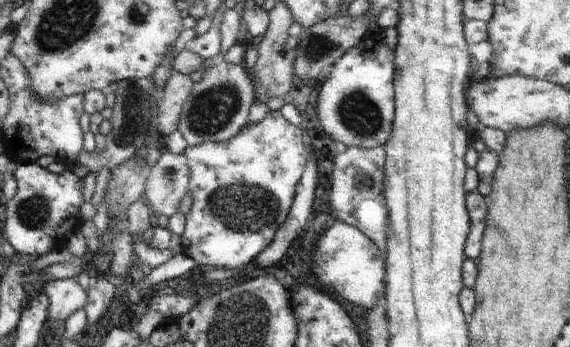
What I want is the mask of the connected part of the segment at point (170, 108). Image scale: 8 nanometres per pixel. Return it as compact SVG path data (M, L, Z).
M172 71L170 78L165 81L162 98L155 109L155 114L157 114L157 128L159 128L160 135L169 135L178 129L179 116L183 103L189 98L191 90L193 90L193 85L194 82L189 75L181 74L177 71Z

